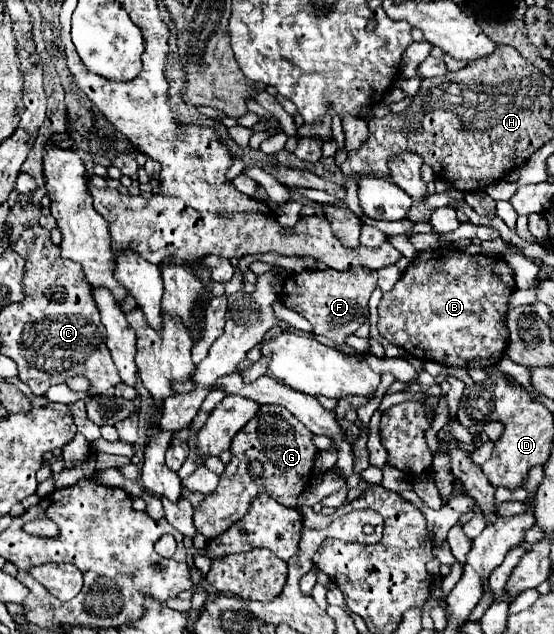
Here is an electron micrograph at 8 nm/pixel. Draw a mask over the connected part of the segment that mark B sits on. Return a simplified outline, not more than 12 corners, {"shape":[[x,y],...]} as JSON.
{"shape":[[452,248],[412,260],[378,330],[414,358],[504,354],[514,272]]}

